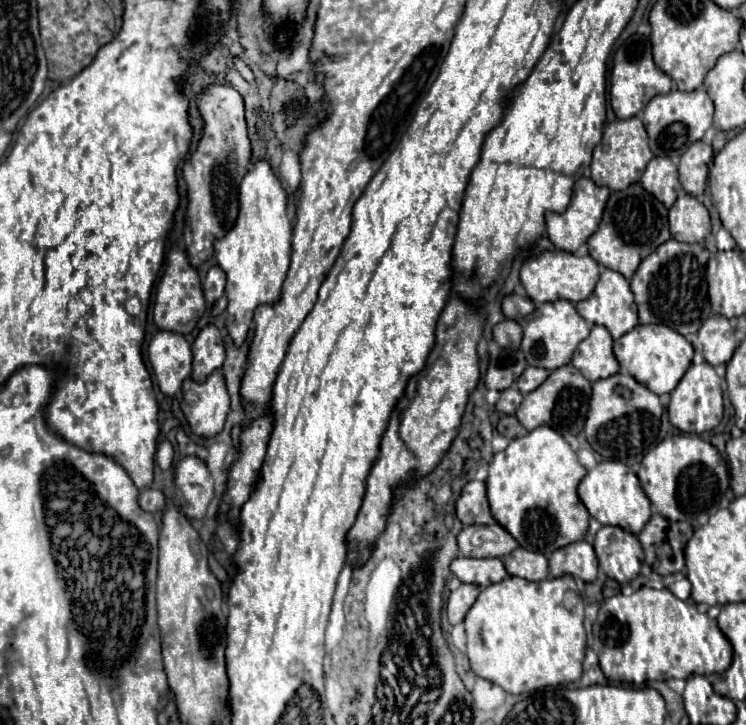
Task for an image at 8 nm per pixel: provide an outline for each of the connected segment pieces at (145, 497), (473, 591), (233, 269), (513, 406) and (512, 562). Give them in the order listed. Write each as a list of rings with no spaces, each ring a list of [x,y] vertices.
[[[142,489],[138,495],[138,505],[148,513],[162,511],[164,509],[164,493],[156,491],[156,489]]]
[[[460,585],[456,591],[450,593],[448,597],[448,605],[446,605],[446,613],[448,613],[448,621],[452,625],[462,623],[464,615],[468,613],[468,609],[474,605],[476,597],[480,595],[480,587],[478,585]]]
[[[258,161],[240,183],[240,215],[236,219],[236,227],[232,227],[224,239],[214,243],[216,261],[228,277],[226,329],[236,347],[242,347],[246,341],[256,307],[280,301],[292,251],[292,223],[286,213],[286,201],[286,191],[272,173],[270,165],[266,161]]]
[[[512,385],[512,387],[508,387],[508,391],[502,391],[502,393],[500,393],[500,401],[496,403],[496,409],[498,409],[500,413],[512,415],[512,413],[518,409],[520,401],[522,401],[522,393]]]
[[[518,547],[510,555],[506,555],[502,561],[510,575],[516,575],[528,581],[540,581],[548,577],[548,561],[542,553],[534,553],[524,547]]]

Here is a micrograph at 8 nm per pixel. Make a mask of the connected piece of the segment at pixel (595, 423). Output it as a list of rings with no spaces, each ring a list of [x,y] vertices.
[[[616,373],[612,377],[598,379],[592,385],[584,435],[590,447],[604,459],[622,461],[630,455],[642,453],[646,447],[650,449],[656,443],[660,431],[660,417],[662,417],[662,405],[658,395],[640,385],[630,375]]]

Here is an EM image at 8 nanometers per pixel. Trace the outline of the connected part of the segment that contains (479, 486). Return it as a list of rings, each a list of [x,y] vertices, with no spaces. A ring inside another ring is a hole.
[[[470,481],[462,489],[460,499],[456,501],[456,515],[464,525],[494,523],[494,517],[490,515],[488,497],[486,497],[486,485],[482,481]]]

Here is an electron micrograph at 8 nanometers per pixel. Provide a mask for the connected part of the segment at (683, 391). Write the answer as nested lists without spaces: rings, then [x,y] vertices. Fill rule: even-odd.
[[[708,363],[692,365],[676,389],[670,393],[668,403],[668,417],[674,427],[678,427],[682,433],[704,433],[714,429],[722,421],[722,389],[720,389],[720,377],[716,375],[714,367]]]

